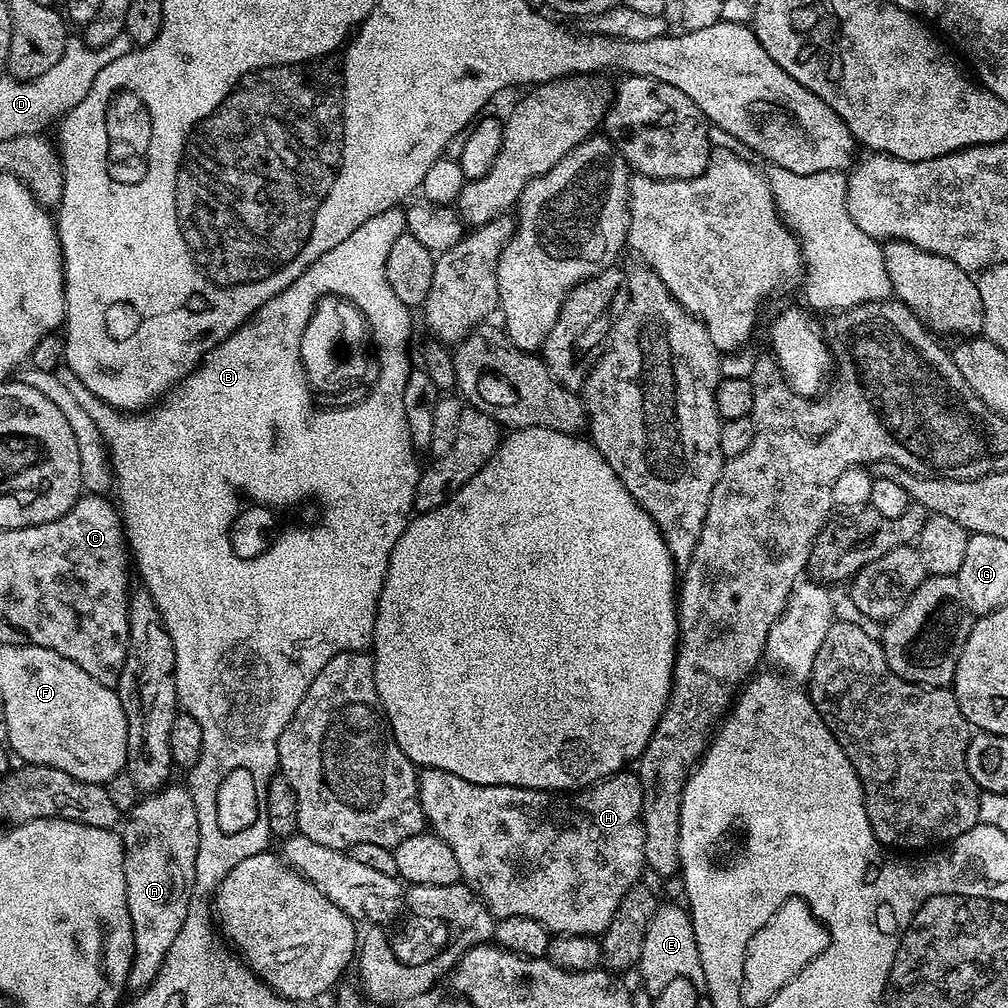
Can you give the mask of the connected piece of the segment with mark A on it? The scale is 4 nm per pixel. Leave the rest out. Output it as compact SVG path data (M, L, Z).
M172 782L137 800L130 815L122 824L123 852L122 871L126 874L126 906L130 910L130 922L134 930L134 946L130 950L126 984L129 989L143 990L158 974L170 946L174 946L174 938L178 938L178 930L182 930L182 922L186 922L188 907L194 899L198 858L198 810L194 810L194 798L187 787L180 785L179 788Z

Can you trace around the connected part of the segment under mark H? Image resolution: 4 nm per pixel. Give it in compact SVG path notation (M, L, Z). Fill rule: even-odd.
M426 768L419 773L420 801L427 827L454 854L458 861L460 879L467 884L480 900L492 911L493 917L521 916L534 918L534 922L542 922L549 933L562 936L594 936L599 937L610 926L610 918L614 918L614 910L618 910L618 902L634 885L641 883L643 872L646 872L644 863L644 791L640 785L639 775L635 771L625 770L616 772L575 794L557 794L543 792L537 788L515 788L501 784L475 784L466 782L466 778L458 778L458 774L450 774L446 770Z

